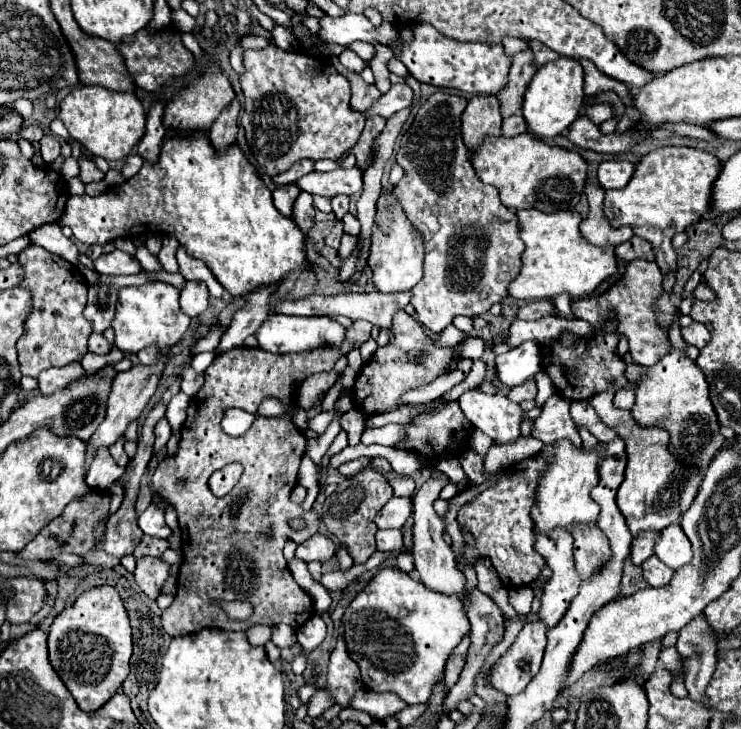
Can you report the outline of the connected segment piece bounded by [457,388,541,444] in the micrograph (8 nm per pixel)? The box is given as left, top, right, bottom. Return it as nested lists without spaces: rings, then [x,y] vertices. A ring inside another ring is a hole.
[[[477,388],[461,394],[457,402],[469,422],[487,436],[491,436],[495,444],[517,440],[521,434],[521,420],[531,416],[539,417],[541,414],[541,407],[525,412],[509,398],[483,394]]]

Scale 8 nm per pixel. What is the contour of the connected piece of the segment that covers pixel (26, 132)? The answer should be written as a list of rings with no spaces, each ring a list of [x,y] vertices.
[[[31,124],[31,126],[23,126],[23,128],[19,130],[19,136],[25,138],[25,140],[29,140],[29,142],[37,142],[37,140],[41,140],[43,134],[45,134],[45,132],[43,132],[39,126],[35,126],[35,124]]]

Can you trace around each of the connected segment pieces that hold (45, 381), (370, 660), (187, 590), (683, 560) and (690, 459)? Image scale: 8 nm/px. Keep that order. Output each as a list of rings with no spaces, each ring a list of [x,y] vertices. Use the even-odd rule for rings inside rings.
[[[73,362],[63,368],[49,368],[37,376],[37,388],[41,394],[53,394],[71,384],[73,380],[79,380],[81,376],[85,376],[85,370],[79,362]]]
[[[381,568],[375,578],[353,598],[353,602],[343,612],[343,638],[361,670],[363,684],[373,692],[393,692],[407,706],[423,704],[429,700],[439,674],[447,664],[447,656],[461,642],[461,638],[471,630],[469,618],[465,614],[459,598],[447,594],[435,594],[423,582],[413,580],[409,574],[397,568]]]
[[[241,346],[225,354],[217,354],[211,366],[205,370],[205,382],[201,390],[189,400],[187,420],[181,428],[179,450],[173,458],[165,458],[153,474],[155,490],[177,510],[181,538],[183,538],[183,564],[177,578],[175,600],[161,614],[161,622],[167,634],[171,636],[191,634],[191,632],[199,632],[201,628],[245,630],[253,624],[267,624],[267,626],[287,624],[293,630],[299,630],[309,620],[309,608],[311,608],[311,616],[315,614],[313,602],[309,602],[311,600],[309,594],[293,580],[293,574],[289,572],[287,562],[283,558],[283,546],[287,540],[301,544],[313,534],[317,534],[321,524],[319,516],[313,510],[305,512],[299,504],[293,504],[289,498],[291,490],[297,484],[297,470],[305,454],[305,434],[297,430],[297,426],[293,424],[291,408],[297,404],[297,386],[311,374],[317,374],[321,370],[331,370],[339,358],[341,356],[337,354],[337,350],[329,350],[329,346],[321,346],[321,350],[309,350],[305,354],[271,354],[271,352],[259,352],[255,348]],[[269,396],[279,398],[289,410],[273,418],[257,416],[257,408],[261,400]],[[229,408],[241,408],[255,416],[253,426],[243,436],[233,438],[223,432],[221,418]],[[231,462],[239,462],[243,466],[243,476],[227,496],[217,498],[209,490],[207,480],[217,468],[223,468],[225,464],[231,464]],[[179,480],[183,480],[183,486],[177,484]],[[297,516],[305,518],[307,522],[305,530],[291,530],[289,520]],[[219,600],[249,602],[253,606],[253,614],[243,622],[231,620],[225,614],[225,610],[217,604]]]
[[[679,524],[667,526],[663,532],[659,532],[653,552],[661,562],[665,562],[673,570],[691,562],[691,542]]]
[[[669,346],[667,354],[657,364],[653,364],[647,370],[645,378],[639,382],[631,414],[643,428],[661,424],[665,430],[669,430],[669,452],[673,452],[681,462],[697,466],[701,470],[709,466],[723,444],[717,414],[713,410],[713,404],[709,402],[709,386],[705,374],[693,360],[687,358],[683,350],[673,346]]]

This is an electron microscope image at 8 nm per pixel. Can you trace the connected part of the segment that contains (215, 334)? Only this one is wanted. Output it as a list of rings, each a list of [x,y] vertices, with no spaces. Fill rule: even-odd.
[[[213,326],[213,328],[209,328],[209,332],[195,342],[193,354],[199,354],[199,352],[215,352],[217,342],[221,340],[221,334],[225,334],[225,330],[227,330],[225,326]]]

